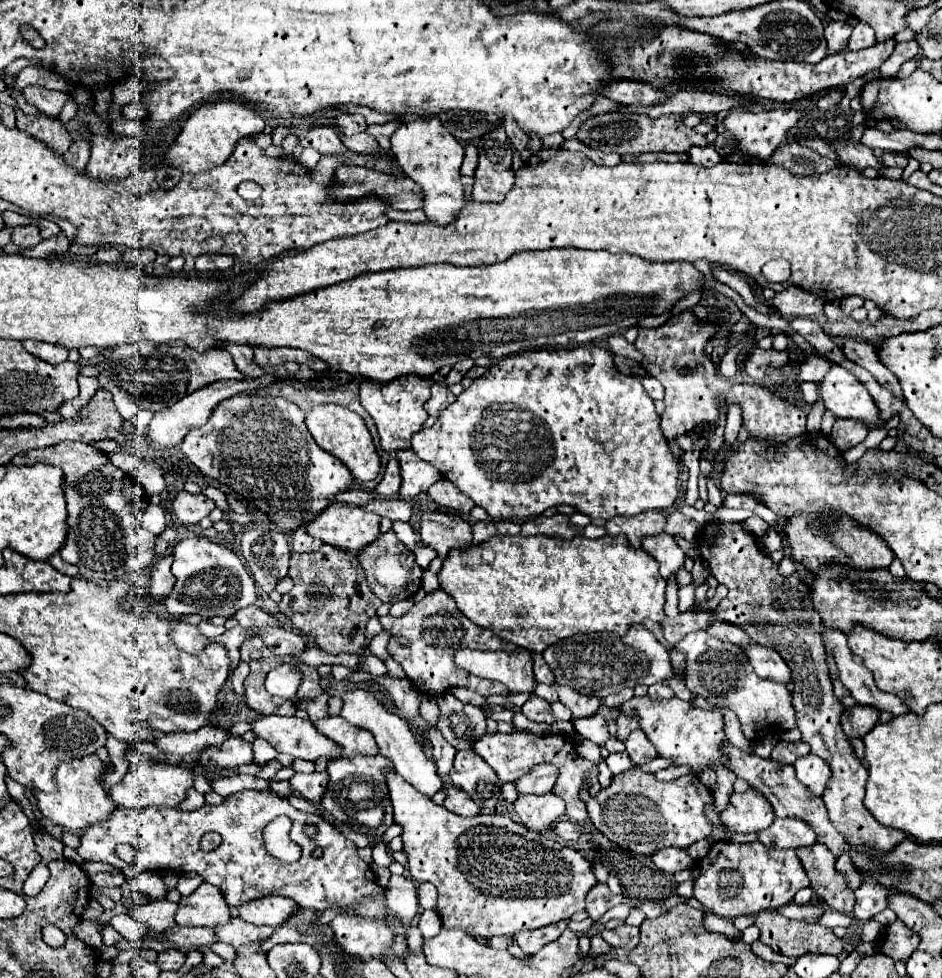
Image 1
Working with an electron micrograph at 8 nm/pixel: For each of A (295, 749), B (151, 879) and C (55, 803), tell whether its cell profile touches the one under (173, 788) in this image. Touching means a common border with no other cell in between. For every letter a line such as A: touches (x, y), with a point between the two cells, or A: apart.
A: apart
B: apart
C: touches (110, 799)

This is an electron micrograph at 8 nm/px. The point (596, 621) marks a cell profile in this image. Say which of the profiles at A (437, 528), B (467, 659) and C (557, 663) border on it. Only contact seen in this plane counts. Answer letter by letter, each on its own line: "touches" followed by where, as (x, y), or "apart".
A: touches (456, 547)
B: touches (525, 649)
C: touches (591, 633)

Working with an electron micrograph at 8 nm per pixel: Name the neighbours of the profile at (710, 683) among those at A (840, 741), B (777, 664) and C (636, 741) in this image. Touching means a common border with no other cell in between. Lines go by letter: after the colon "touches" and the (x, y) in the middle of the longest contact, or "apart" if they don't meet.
A: touches (794, 710)
B: touches (756, 673)
C: apart

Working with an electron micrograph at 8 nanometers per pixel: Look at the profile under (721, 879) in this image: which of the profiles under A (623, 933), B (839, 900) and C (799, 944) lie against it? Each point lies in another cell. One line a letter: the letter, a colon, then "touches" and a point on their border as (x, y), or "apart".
A: apart
B: touches (802, 867)
C: touches (765, 910)

